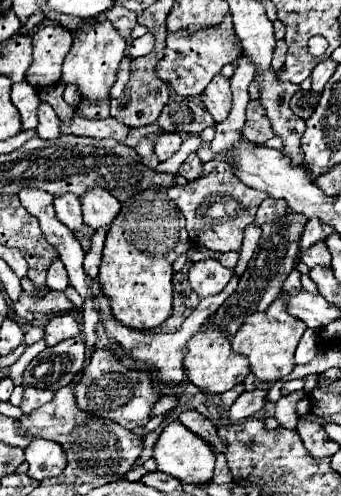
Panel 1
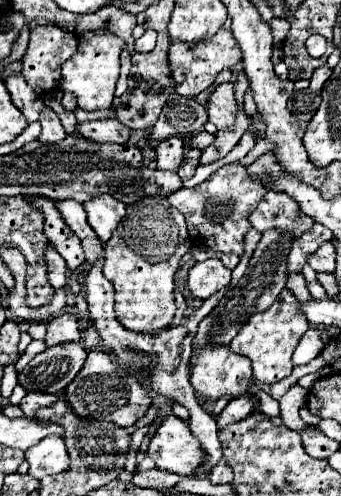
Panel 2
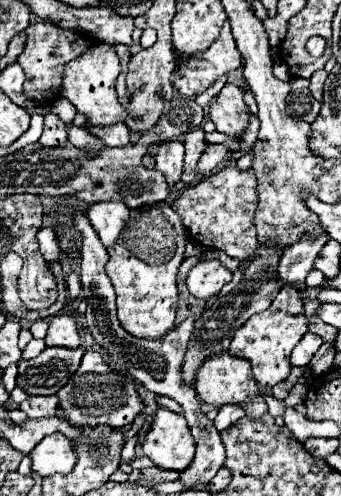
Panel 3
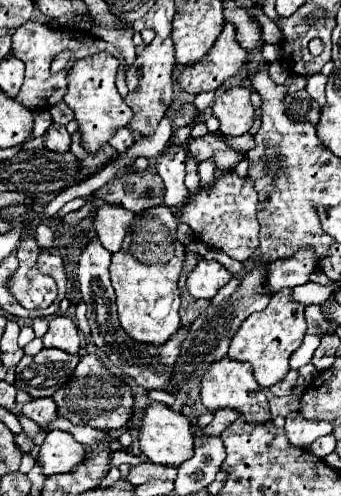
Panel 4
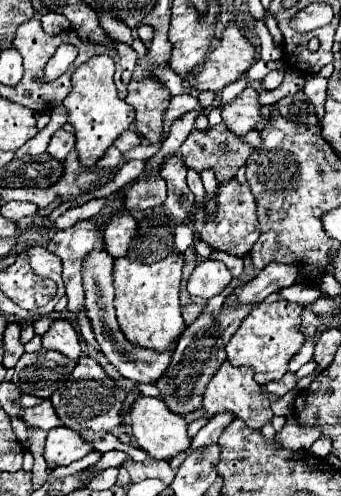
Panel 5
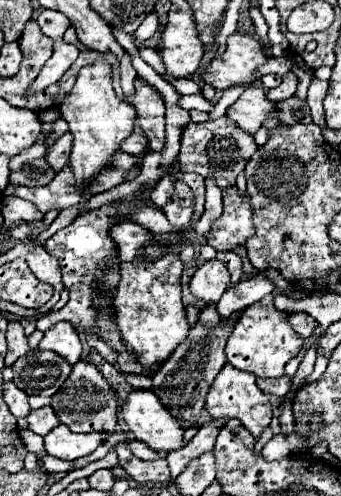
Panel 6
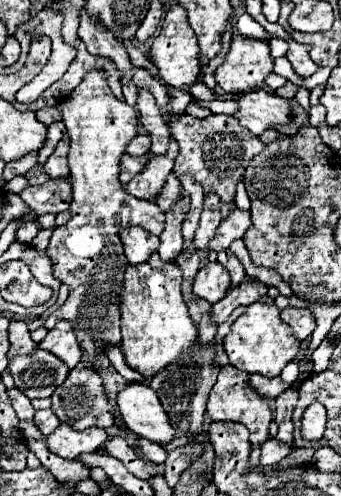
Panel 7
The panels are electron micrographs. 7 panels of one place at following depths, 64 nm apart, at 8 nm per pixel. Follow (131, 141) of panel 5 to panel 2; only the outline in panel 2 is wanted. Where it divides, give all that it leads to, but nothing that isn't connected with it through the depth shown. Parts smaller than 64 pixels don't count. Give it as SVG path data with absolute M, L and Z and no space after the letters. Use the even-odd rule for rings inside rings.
M116 118L82 122L76 128L84 138L90 138L100 144L126 144L130 138L130 128L120 124L120 120Z

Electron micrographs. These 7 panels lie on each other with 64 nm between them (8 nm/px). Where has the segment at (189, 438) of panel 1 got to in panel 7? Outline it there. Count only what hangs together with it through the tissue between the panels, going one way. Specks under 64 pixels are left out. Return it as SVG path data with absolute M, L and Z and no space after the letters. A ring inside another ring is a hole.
M128 382L116 398L128 430L156 444L168 444L178 432L172 428L156 392L144 382Z

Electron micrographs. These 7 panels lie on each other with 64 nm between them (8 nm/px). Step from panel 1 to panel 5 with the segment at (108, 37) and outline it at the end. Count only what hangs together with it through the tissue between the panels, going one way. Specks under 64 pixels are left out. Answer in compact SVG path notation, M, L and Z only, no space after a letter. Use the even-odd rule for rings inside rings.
M94 56L72 72L72 90L64 98L68 122L72 124L76 136L78 160L84 168L92 168L114 144L114 140L122 132L130 130L134 122L134 112L130 104L118 98L112 76L114 76L114 60L110 56Z

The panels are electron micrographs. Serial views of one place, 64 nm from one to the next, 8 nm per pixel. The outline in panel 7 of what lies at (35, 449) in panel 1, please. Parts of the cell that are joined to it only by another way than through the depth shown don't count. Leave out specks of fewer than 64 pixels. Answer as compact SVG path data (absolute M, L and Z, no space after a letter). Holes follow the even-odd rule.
M60 424L50 436L48 436L48 448L50 452L74 460L82 452L96 452L102 442L106 442L108 434L102 428L88 428L84 432L76 432L68 424Z

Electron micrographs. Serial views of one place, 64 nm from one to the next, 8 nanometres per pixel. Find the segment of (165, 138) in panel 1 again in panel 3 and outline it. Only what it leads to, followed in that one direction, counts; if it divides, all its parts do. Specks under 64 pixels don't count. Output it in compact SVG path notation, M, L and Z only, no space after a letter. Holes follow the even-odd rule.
M178 140L162 142L158 152L156 152L156 168L158 172L164 174L170 186L180 182L182 176L182 166L184 166L184 144Z

